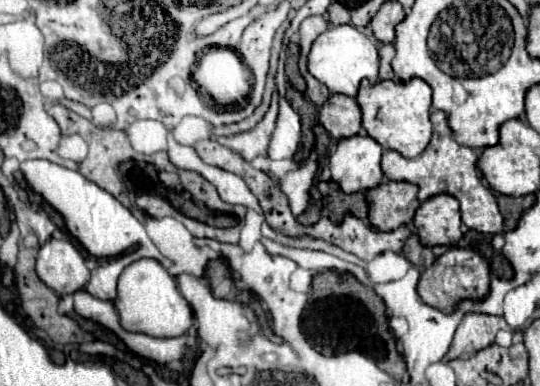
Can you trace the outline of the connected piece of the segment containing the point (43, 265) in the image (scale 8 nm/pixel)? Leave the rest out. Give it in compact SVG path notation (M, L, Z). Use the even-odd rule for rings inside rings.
M49 239L39 249L37 275L57 295L75 293L89 281L85 257L69 239Z

